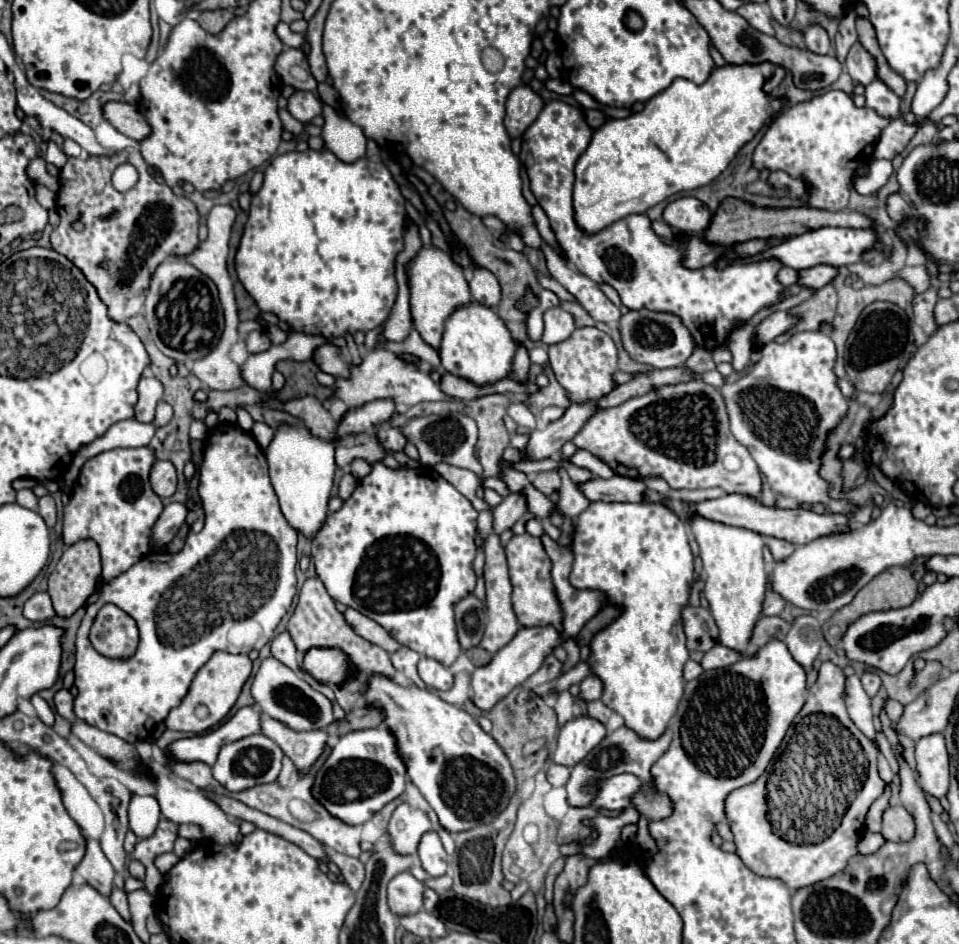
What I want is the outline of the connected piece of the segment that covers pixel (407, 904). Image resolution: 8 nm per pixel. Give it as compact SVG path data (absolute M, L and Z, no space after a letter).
M399 873L389 881L387 901L395 915L417 913L423 909L423 891L425 885L415 879L411 873Z

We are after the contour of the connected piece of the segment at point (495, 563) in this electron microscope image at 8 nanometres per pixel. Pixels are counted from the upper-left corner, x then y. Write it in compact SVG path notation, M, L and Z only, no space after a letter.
M489 533L485 537L485 567L483 567L483 571L485 571L485 589L487 589L485 603L487 603L489 621L487 621L485 635L481 639L481 647L493 655L501 647L505 647L515 637L515 633L519 629L519 623L517 623L517 617L515 617L515 611L511 605L511 581L509 581L509 571L507 571L505 551L503 551L499 537L495 533Z

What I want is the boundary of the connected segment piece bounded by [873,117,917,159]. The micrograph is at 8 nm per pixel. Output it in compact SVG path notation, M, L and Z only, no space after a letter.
M903 117L891 121L883 129L883 133L881 133L879 141L877 141L877 147L875 147L875 153L873 155L879 157L879 159L893 159L897 153L901 153L907 147L907 143L913 137L915 129L917 127L915 125L907 125Z

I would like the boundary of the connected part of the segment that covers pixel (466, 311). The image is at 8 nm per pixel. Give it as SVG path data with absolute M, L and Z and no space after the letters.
M471 301L469 305L453 311L451 317L447 319L443 341L439 347L439 357L447 373L463 377L479 387L485 387L495 385L511 375L515 349L517 349L515 341L505 321L493 309Z

